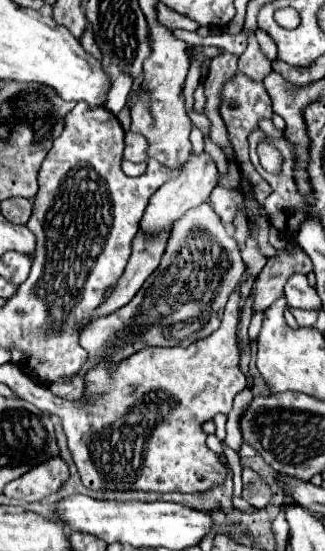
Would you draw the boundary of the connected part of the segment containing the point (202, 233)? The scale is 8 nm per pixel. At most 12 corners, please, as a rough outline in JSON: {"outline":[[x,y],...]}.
{"outline":[[208,203],[174,223],[136,297],[82,333],[88,361],[50,391],[138,349],[220,325],[246,265]]}

